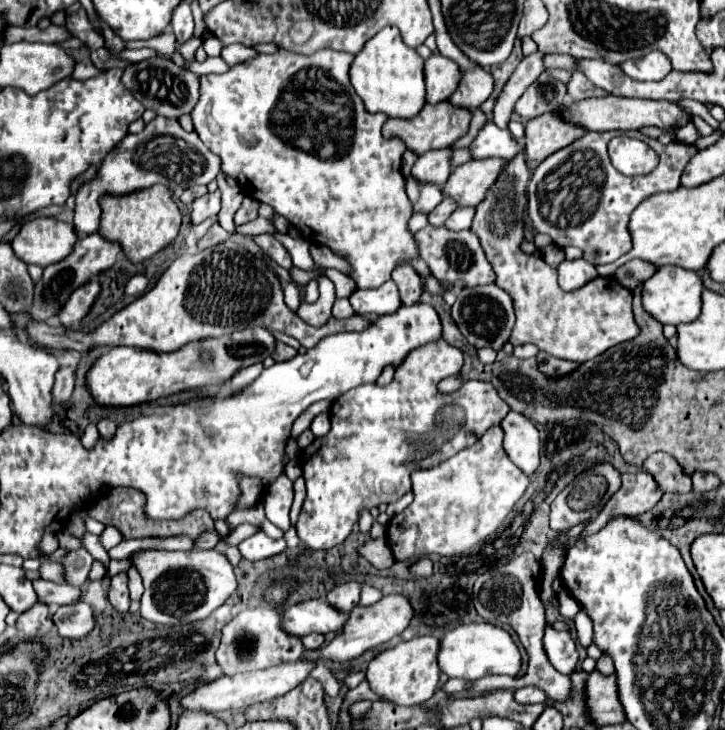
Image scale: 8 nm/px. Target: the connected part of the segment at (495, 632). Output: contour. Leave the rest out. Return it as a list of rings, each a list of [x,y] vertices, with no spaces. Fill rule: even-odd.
[[[480,622],[480,624],[462,624],[440,638],[440,652],[438,652],[438,666],[450,678],[464,678],[476,680],[486,674],[508,674],[516,676],[520,670],[520,652],[510,638],[510,634],[494,624]]]

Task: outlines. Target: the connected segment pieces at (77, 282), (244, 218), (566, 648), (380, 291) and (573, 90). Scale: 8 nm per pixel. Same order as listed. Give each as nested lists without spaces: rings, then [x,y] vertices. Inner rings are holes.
[[[90,234],[90,236],[82,236],[76,244],[74,250],[62,258],[60,262],[54,262],[50,266],[46,266],[44,276],[38,284],[34,284],[34,304],[30,306],[30,314],[34,320],[38,322],[48,322],[52,326],[58,326],[58,310],[62,308],[62,304],[66,302],[68,294],[72,290],[76,290],[78,286],[82,286],[86,280],[90,280],[90,276],[100,274],[102,270],[110,268],[116,262],[116,256],[120,254],[120,244],[118,242],[110,242],[106,238],[102,238],[100,234]]]
[[[246,196],[244,202],[242,202],[240,208],[238,208],[238,212],[234,214],[234,224],[236,224],[236,226],[242,226],[242,224],[254,220],[254,218],[258,216],[256,212],[258,212],[258,200]]]
[[[550,624],[544,634],[544,650],[552,662],[552,666],[562,674],[572,674],[578,666],[578,650],[568,632],[558,632]]]
[[[388,280],[380,288],[374,288],[374,290],[360,290],[360,288],[354,290],[350,296],[350,304],[354,312],[360,316],[370,314],[370,312],[384,316],[384,314],[392,314],[394,310],[398,310],[402,306],[402,300],[394,282]]]
[[[574,72],[572,80],[566,84],[568,86],[568,100],[582,100],[582,98],[592,98],[592,96],[604,96],[598,92],[606,92],[598,86],[594,86],[582,72]]]

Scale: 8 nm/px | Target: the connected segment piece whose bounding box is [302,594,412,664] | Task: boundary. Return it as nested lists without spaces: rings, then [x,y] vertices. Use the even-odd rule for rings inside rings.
[[[384,596],[382,600],[378,600],[372,606],[354,606],[348,612],[348,620],[344,622],[342,632],[336,634],[336,638],[332,642],[328,642],[326,646],[318,648],[318,650],[308,650],[304,652],[302,660],[308,662],[330,662],[330,664],[346,664],[354,658],[358,658],[362,652],[366,652],[368,648],[376,648],[388,640],[392,640],[394,636],[402,634],[402,630],[408,626],[412,618],[412,610],[410,604],[404,596]]]

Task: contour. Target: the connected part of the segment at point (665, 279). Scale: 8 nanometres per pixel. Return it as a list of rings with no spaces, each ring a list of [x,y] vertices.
[[[662,266],[654,272],[652,278],[648,278],[642,284],[642,306],[660,324],[678,326],[680,322],[692,322],[698,318],[702,290],[704,290],[704,284],[698,272],[684,270],[680,266]]]

